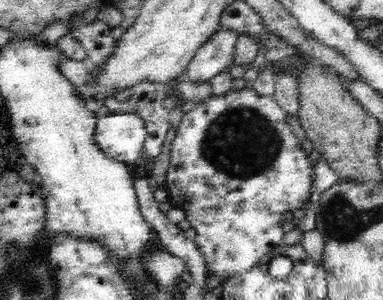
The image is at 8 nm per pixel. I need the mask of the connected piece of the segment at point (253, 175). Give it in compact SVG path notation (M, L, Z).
M245 89L241 92L235 90L230 91L225 96L209 97L202 104L198 104L191 110L183 115L181 124L176 128L177 135L170 145L171 165L168 170L165 189L168 196L174 200L176 206L185 211L185 218L190 222L191 228L197 231L195 243L203 251L205 255L205 269L207 269L207 276L211 274L221 276L224 280L236 275L239 272L246 271L251 268L255 263L258 263L260 258L266 253L271 252L273 247L282 245L284 232L282 230L282 218L286 212L292 212L297 209L306 209L310 206L312 186L312 169L310 166L310 158L306 156L305 151L295 138L291 128L284 120L285 115L281 112L279 105L276 104L273 98L259 97L251 89Z

